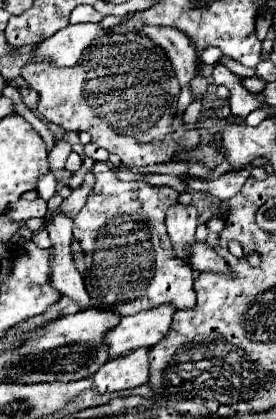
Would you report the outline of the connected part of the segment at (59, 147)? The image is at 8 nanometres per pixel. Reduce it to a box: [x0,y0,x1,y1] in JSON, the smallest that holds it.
[49,141,71,171]

